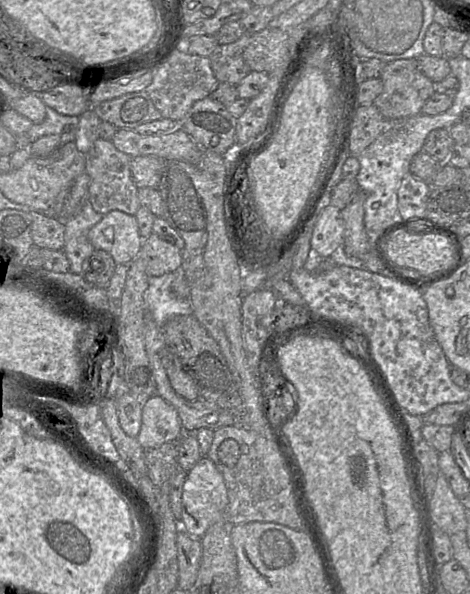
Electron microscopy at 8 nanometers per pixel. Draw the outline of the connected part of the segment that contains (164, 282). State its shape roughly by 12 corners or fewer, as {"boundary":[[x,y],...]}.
{"boundary":[[175,272],[148,277],[145,312],[160,328],[192,314],[172,292]]}

